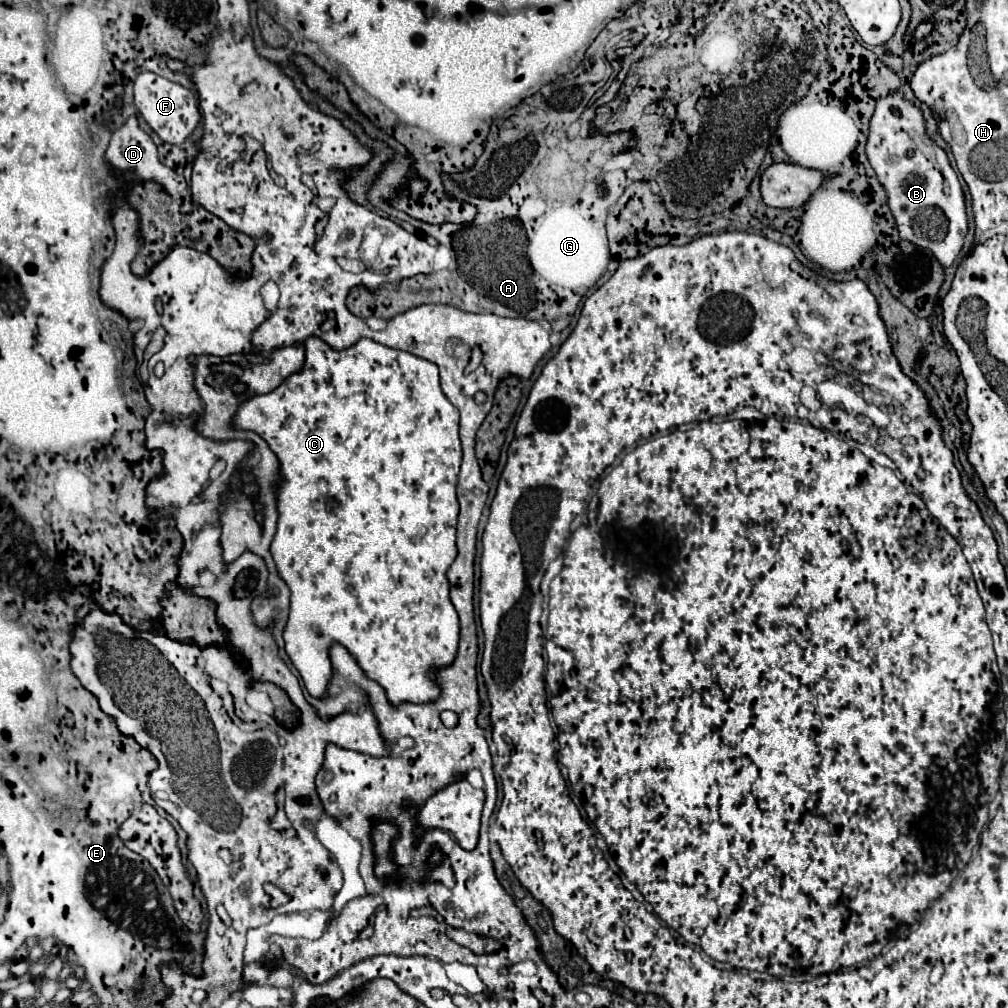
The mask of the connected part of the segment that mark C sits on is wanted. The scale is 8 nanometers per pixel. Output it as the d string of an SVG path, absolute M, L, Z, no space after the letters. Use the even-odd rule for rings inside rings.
M311 338L307 340L305 350L307 350L307 360L303 372L285 380L285 384L281 384L275 392L269 392L267 396L255 396L255 400L247 400L247 404L239 408L239 416L235 416L235 428L259 432L259 436L267 440L267 444L271 446L271 450L277 454L281 462L281 472L285 474L285 478L279 484L279 496L277 496L279 522L277 522L277 534L271 544L271 552L275 556L279 574L291 588L291 614L283 634L287 642L285 646L287 654L295 664L295 668L299 670L305 688L315 698L321 698L325 694L327 680L331 678L329 646L337 640L357 658L361 668L367 672L367 676L371 676L385 688L387 698L393 704L401 704L401 702L419 704L423 700L435 700L435 696L439 696L439 688L431 684L431 668L435 668L435 664L451 664L459 642L459 618L449 600L451 586L445 574L457 556L455 524L457 524L459 504L455 498L455 484L461 466L460 413L447 400L447 396L439 386L437 366L411 352L395 350L369 338L361 338L355 346L347 350L333 350L323 340ZM331 498L337 500L337 506L333 508L329 506Z

